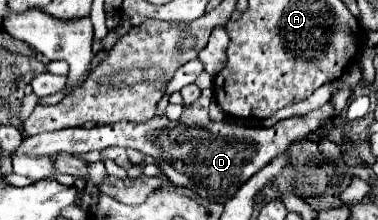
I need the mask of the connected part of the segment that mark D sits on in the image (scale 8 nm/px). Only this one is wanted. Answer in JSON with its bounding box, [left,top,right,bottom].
[18,90,334,202]

